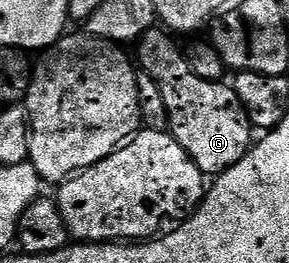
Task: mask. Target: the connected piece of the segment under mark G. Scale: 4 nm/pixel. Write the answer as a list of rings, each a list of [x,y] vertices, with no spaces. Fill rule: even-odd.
[[[154,30],[142,36],[141,64],[144,75],[155,81],[169,111],[171,134],[187,150],[206,177],[216,178],[246,156],[255,143],[255,129],[239,102],[237,92],[225,82],[207,82],[193,72],[188,55],[177,49],[174,37],[165,30]]]

